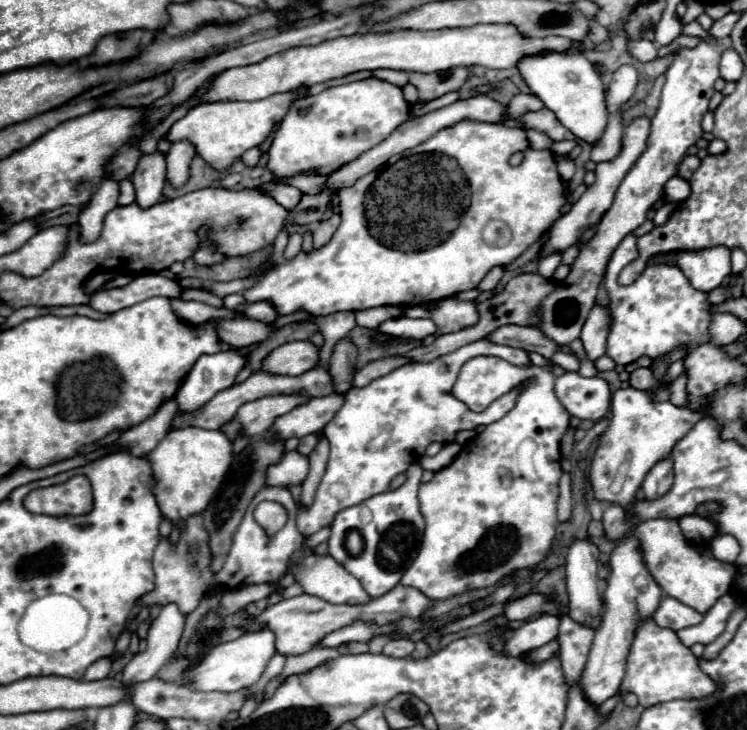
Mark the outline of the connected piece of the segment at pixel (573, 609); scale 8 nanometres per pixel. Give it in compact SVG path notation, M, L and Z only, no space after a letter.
M576 540L568 548L566 556L566 590L568 590L568 616L576 620L578 624L584 624L586 628L596 630L602 620L602 594L600 594L600 578L596 574L598 568L598 548L590 540Z

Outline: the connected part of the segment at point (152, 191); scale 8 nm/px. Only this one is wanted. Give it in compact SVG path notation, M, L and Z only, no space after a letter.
M160 152L142 156L134 174L130 176L136 188L136 204L140 208L150 208L162 200L162 188L166 182L166 158Z

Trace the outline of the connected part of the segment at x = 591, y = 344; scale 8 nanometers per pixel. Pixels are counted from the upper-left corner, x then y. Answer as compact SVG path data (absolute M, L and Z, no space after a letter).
M594 306L590 310L590 316L588 316L588 320L586 320L584 328L582 328L582 334L580 334L586 356L590 360L598 360L604 354L608 328L610 328L610 312L608 312L608 308Z

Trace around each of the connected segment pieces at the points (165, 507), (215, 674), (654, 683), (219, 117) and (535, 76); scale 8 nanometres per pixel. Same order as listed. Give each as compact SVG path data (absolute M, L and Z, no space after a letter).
M172 428L146 456L152 462L156 478L154 494L162 516L184 530L184 520L188 520L188 516L198 516L208 508L212 492L220 488L220 480L224 480L224 472L228 472L228 464L232 464L232 456L232 440L220 430Z
M260 628L256 632L246 632L240 638L232 642L224 642L214 646L206 658L190 668L190 662L180 656L176 660L170 660L164 668L160 678L162 680L174 680L174 682L188 682L192 688L202 692L238 692L240 688L250 688L254 682L258 682L260 674L266 670L270 658L276 654L276 636L270 628Z
M654 620L644 622L634 636L632 650L628 656L628 668L620 692L634 692L638 702L648 708L658 702L668 702L676 698L706 698L714 692L714 682L698 668L698 660L686 648L674 630L660 628Z
M300 88L296 92L284 92L284 94L268 96L264 100L256 100L256 102L200 104L200 106L192 108L184 118L174 122L164 138L172 144L176 140L188 140L196 148L196 154L206 164L210 164L214 170L222 172L222 170L228 170L246 150L254 148L254 146L260 146L268 138L272 128L278 122L282 122L282 118L288 112L290 104L296 98L304 96L304 92L306 90Z
M578 46L568 48L568 52L538 52L536 56L522 56L516 68L532 94L540 98L544 106L556 114L560 124L564 124L578 140L590 146L600 142L608 124L604 86L592 62Z

